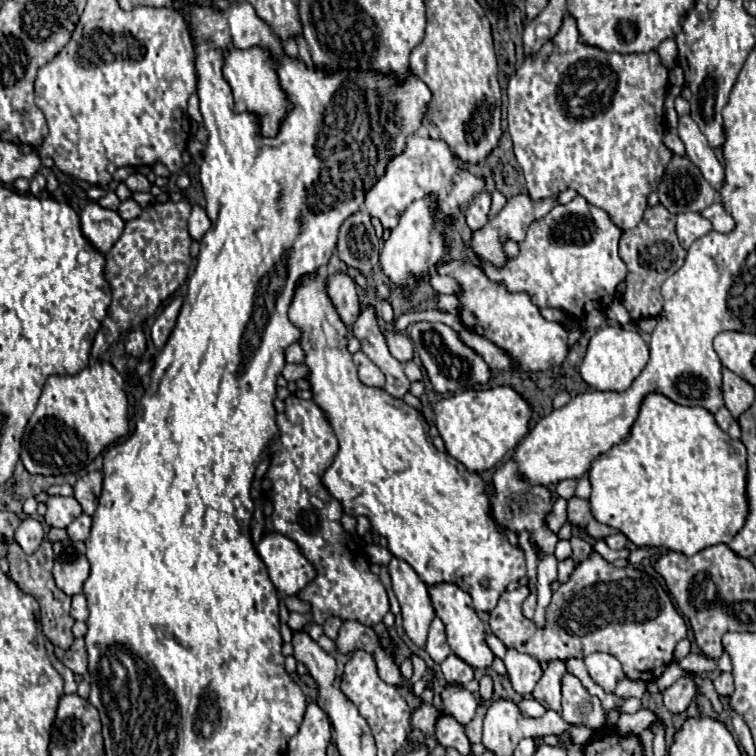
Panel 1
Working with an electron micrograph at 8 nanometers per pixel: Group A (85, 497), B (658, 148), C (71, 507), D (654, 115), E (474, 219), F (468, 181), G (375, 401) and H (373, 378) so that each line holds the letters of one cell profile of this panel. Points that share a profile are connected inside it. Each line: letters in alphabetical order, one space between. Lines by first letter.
A
B D
C
E
F
G
H

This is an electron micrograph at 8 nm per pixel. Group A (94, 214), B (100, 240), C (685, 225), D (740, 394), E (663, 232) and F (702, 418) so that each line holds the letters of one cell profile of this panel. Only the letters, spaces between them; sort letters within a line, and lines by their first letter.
A B
C
D
E
F

